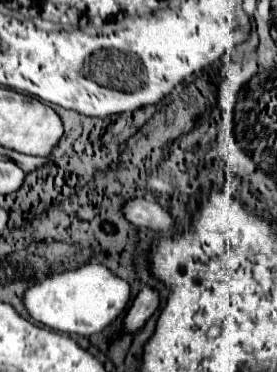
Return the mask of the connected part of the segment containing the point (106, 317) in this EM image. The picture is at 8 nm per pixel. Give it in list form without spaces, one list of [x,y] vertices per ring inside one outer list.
[[[93,262],[81,266],[79,270],[71,270],[65,274],[49,276],[37,282],[25,294],[25,306],[33,320],[67,334],[91,336],[99,334],[115,322],[123,310],[127,308],[131,298],[131,284],[117,274],[113,274],[107,266]]]

